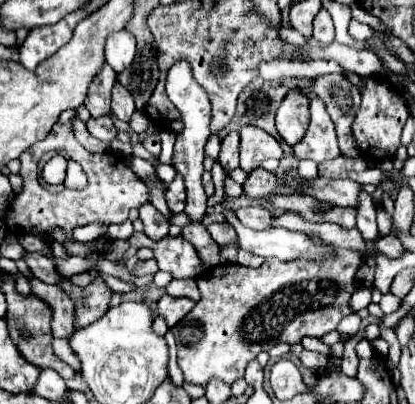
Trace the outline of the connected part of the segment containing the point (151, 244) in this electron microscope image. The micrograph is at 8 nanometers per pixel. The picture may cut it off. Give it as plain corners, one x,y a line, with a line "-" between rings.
133,234
129,242
137,248
147,246
153,250
155,260
159,264
159,270
167,270
173,274
173,278
195,278
199,274
199,256
195,254
195,248
183,238
171,238
165,236
161,240
151,240
145,234

